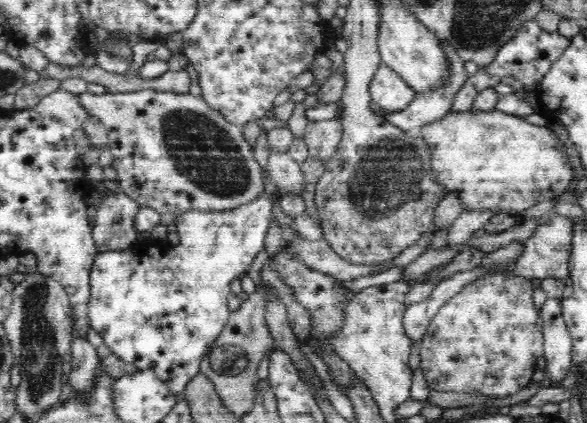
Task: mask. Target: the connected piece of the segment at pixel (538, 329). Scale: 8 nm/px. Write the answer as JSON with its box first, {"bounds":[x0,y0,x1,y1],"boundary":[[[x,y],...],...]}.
{"bounds":[420,274,544,396],"boundary":[[[494,274],[480,277],[470,282],[458,292],[447,300],[439,309],[436,316],[430,321],[428,332],[424,334],[421,341],[420,367],[423,370],[427,384],[432,391],[440,391],[442,393],[460,393],[469,394],[469,396],[481,396],[481,394],[492,394],[492,396],[508,396],[508,394],[516,394],[518,390],[526,388],[533,380],[533,376],[537,376],[536,360],[544,354],[544,338],[542,317],[540,312],[536,311],[534,307],[534,300],[532,299],[532,292],[534,286],[528,278],[508,275],[508,274]]]}

